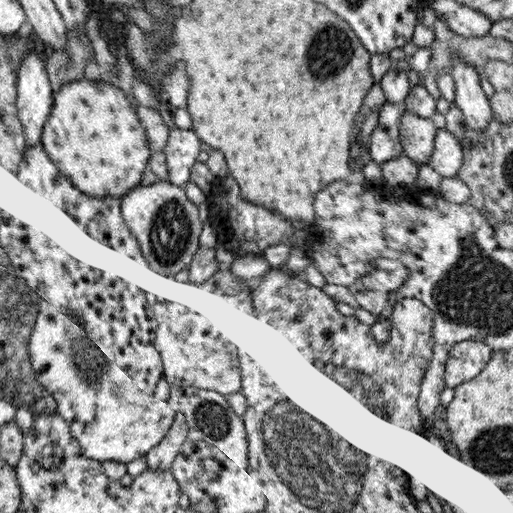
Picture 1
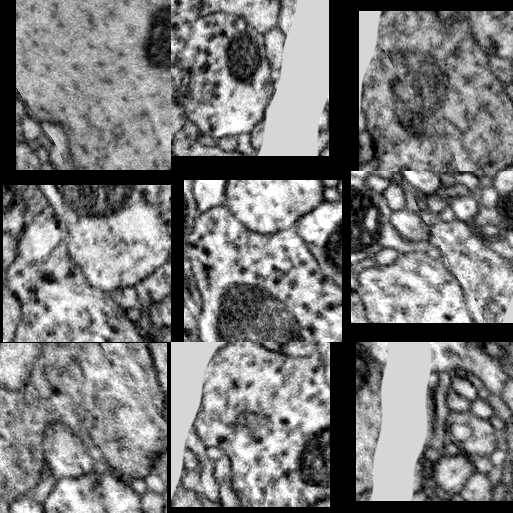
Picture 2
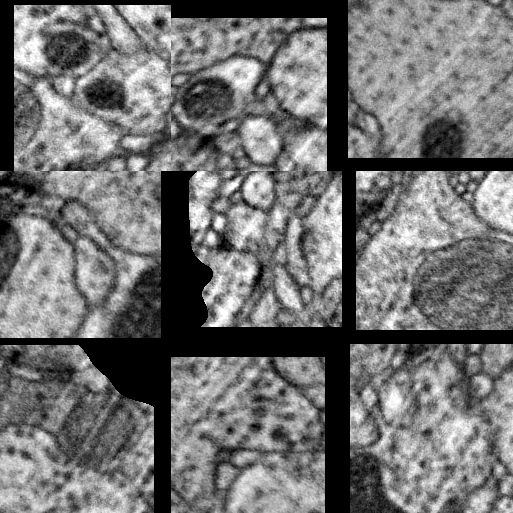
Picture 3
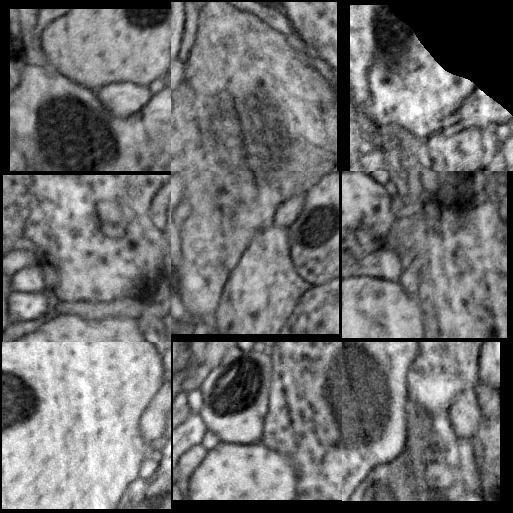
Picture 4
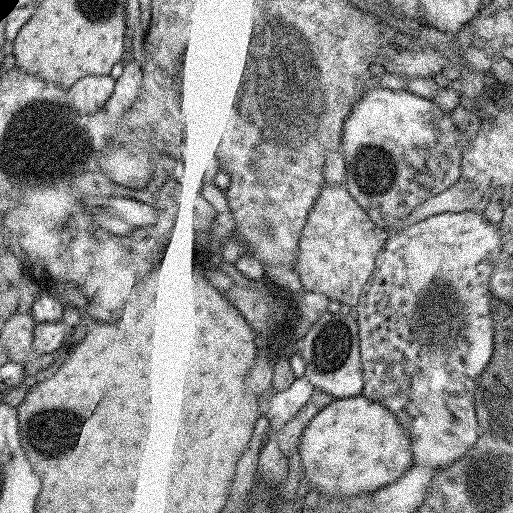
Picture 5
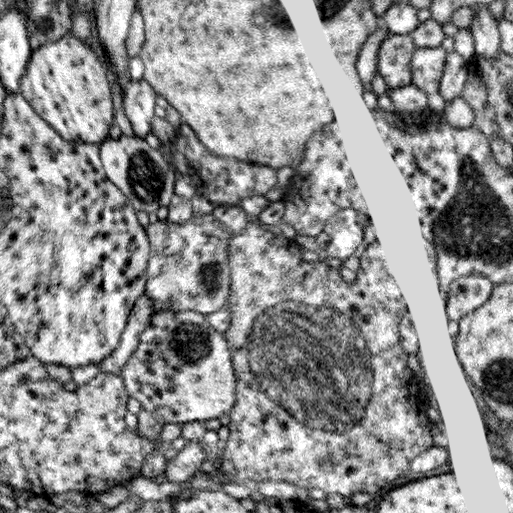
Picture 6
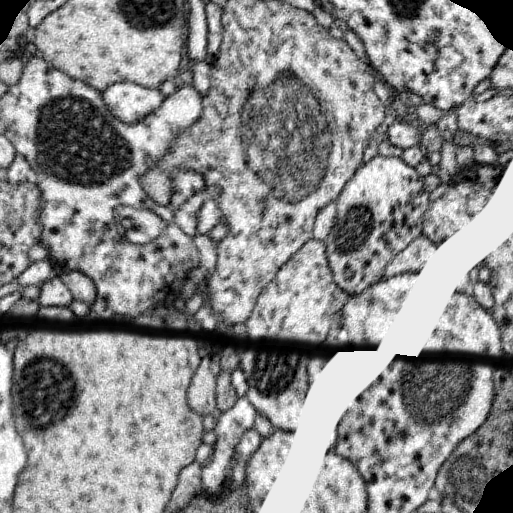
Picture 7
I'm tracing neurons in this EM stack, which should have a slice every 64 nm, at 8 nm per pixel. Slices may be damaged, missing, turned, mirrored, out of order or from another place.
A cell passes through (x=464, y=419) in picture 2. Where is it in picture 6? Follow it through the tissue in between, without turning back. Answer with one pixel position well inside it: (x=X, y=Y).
(x=429, y=64)

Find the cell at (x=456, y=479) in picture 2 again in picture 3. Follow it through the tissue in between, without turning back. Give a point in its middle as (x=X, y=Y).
(x=356, y=151)

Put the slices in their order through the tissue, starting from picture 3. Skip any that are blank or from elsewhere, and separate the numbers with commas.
3, 6, 1, 5, 7, 4, 2

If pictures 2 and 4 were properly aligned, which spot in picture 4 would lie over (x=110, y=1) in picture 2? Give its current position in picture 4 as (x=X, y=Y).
(x=19, y=466)

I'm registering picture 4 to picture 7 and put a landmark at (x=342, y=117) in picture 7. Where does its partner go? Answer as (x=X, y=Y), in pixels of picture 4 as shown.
(x=311, y=138)

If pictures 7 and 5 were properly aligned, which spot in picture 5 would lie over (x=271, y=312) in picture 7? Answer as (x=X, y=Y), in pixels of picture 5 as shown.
(x=319, y=255)

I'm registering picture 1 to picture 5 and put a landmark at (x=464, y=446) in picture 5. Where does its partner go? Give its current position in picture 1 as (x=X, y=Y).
(x=5, y=220)

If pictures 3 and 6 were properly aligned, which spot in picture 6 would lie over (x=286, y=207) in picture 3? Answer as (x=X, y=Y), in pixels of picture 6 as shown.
(x=110, y=511)

